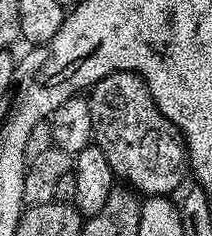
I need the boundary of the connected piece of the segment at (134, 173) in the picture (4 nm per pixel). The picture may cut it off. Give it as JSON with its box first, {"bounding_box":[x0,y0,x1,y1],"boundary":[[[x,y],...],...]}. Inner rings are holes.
{"bounding_box":[87,71,189,196],"boundary":[[[112,71],[94,83],[87,98],[91,105],[93,143],[103,149],[114,176],[142,196],[172,196],[189,171],[189,153],[181,130],[155,105],[140,75],[131,71]]]}

